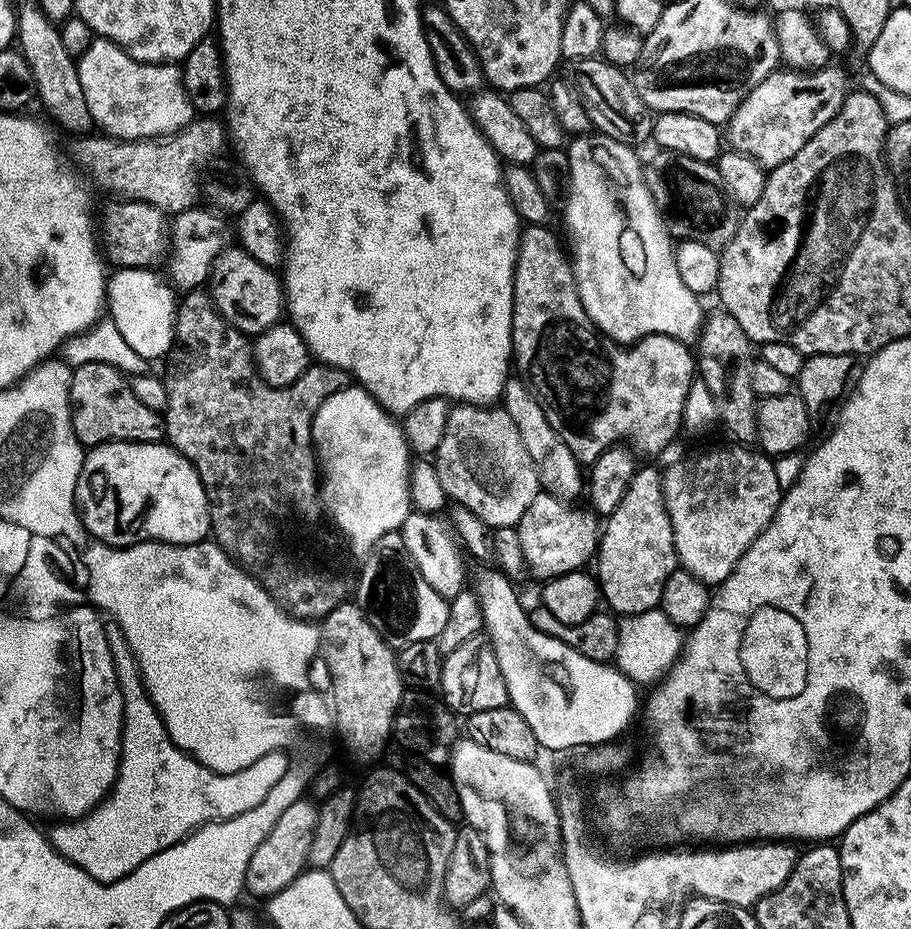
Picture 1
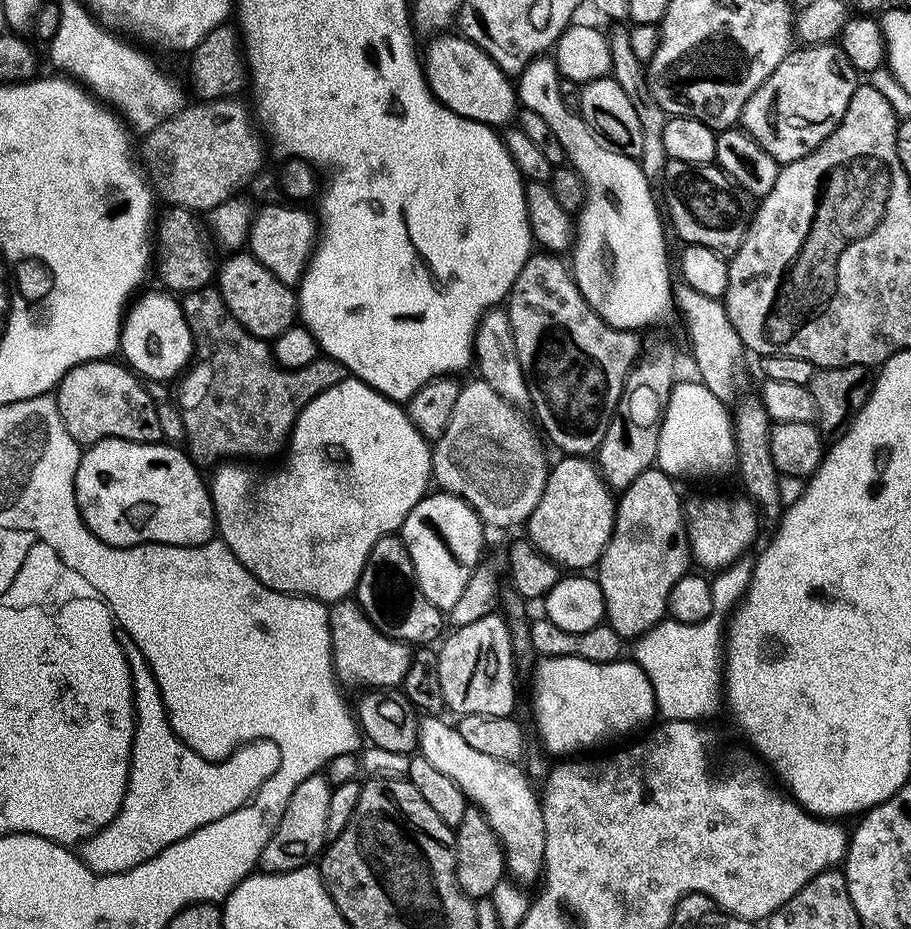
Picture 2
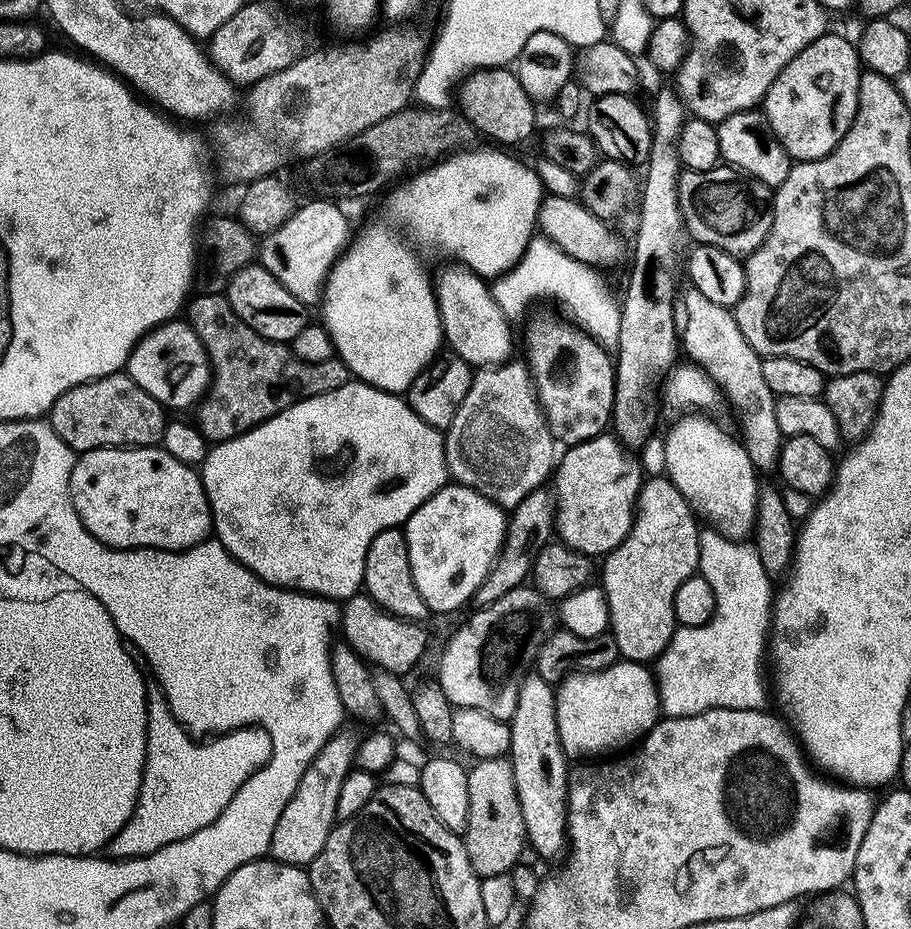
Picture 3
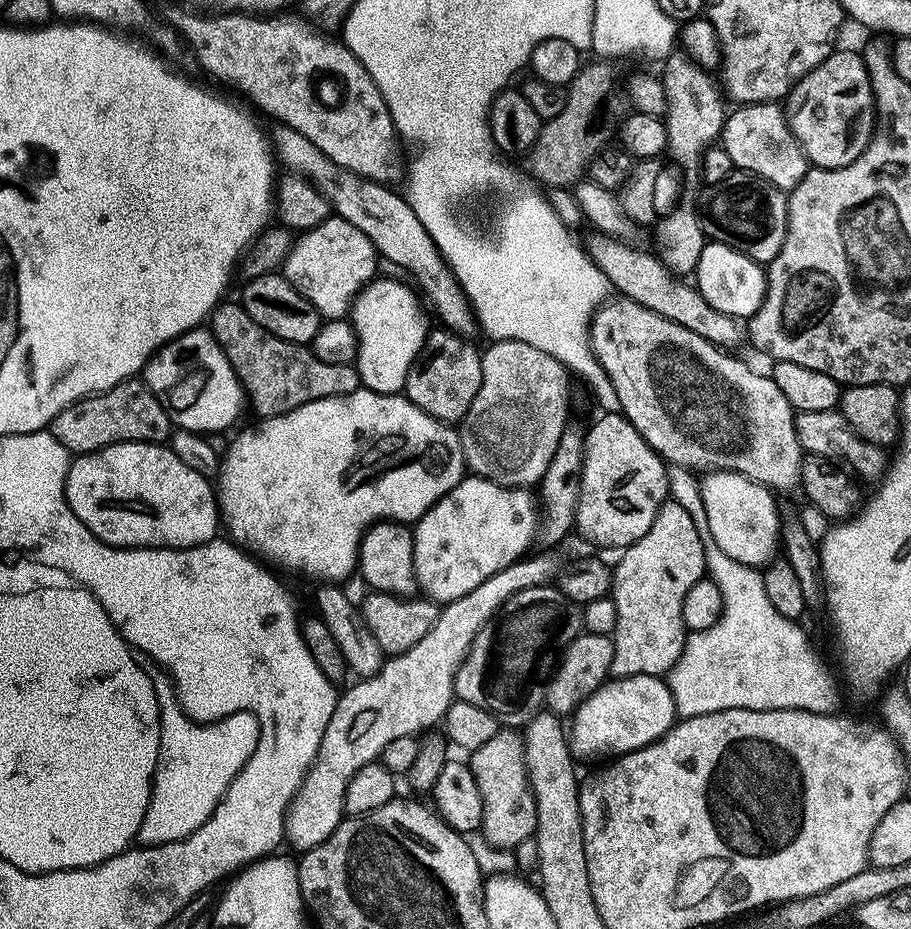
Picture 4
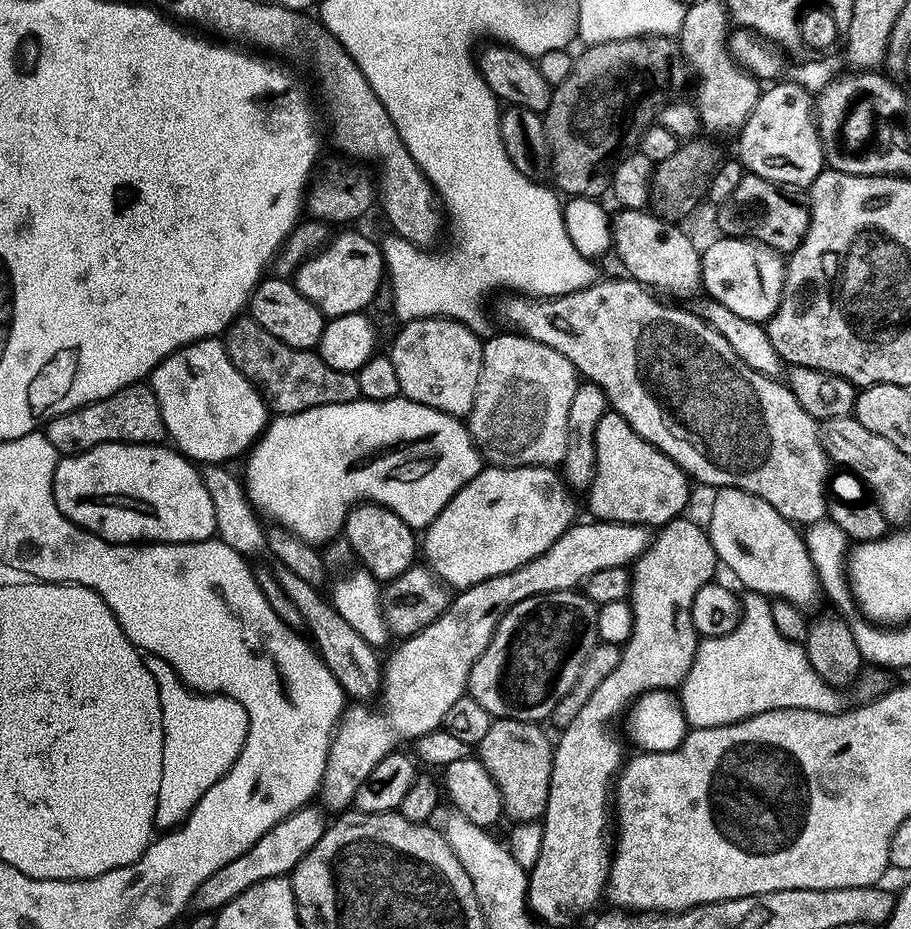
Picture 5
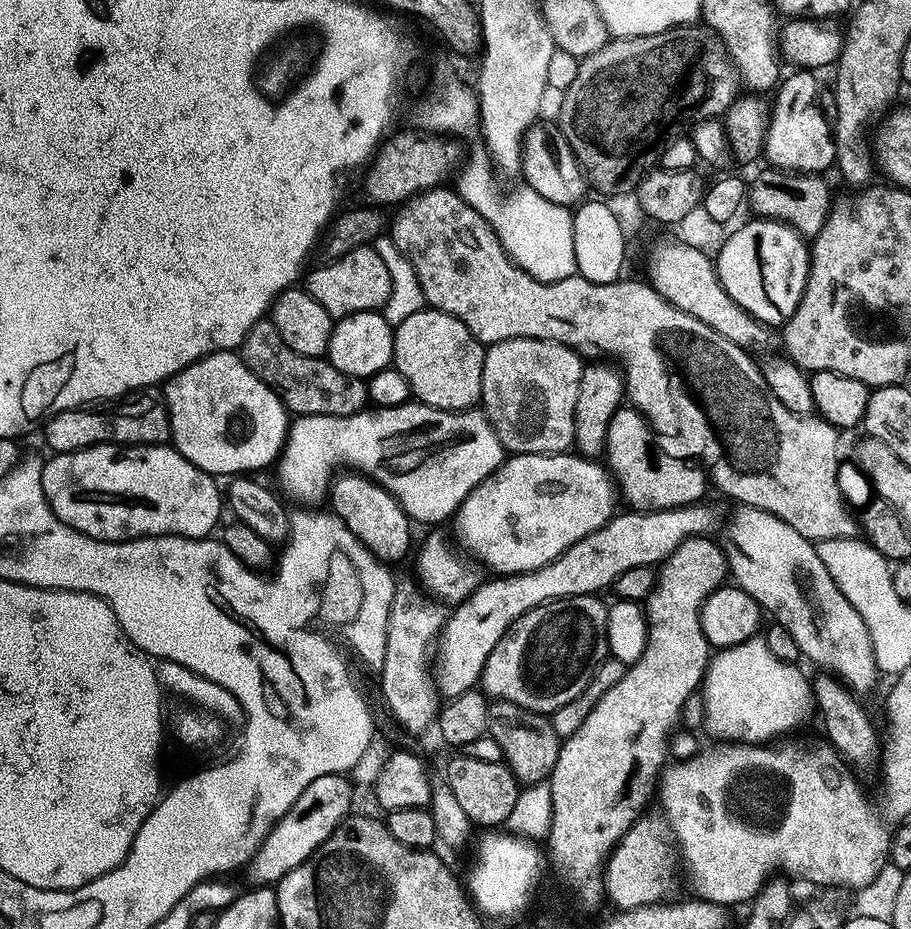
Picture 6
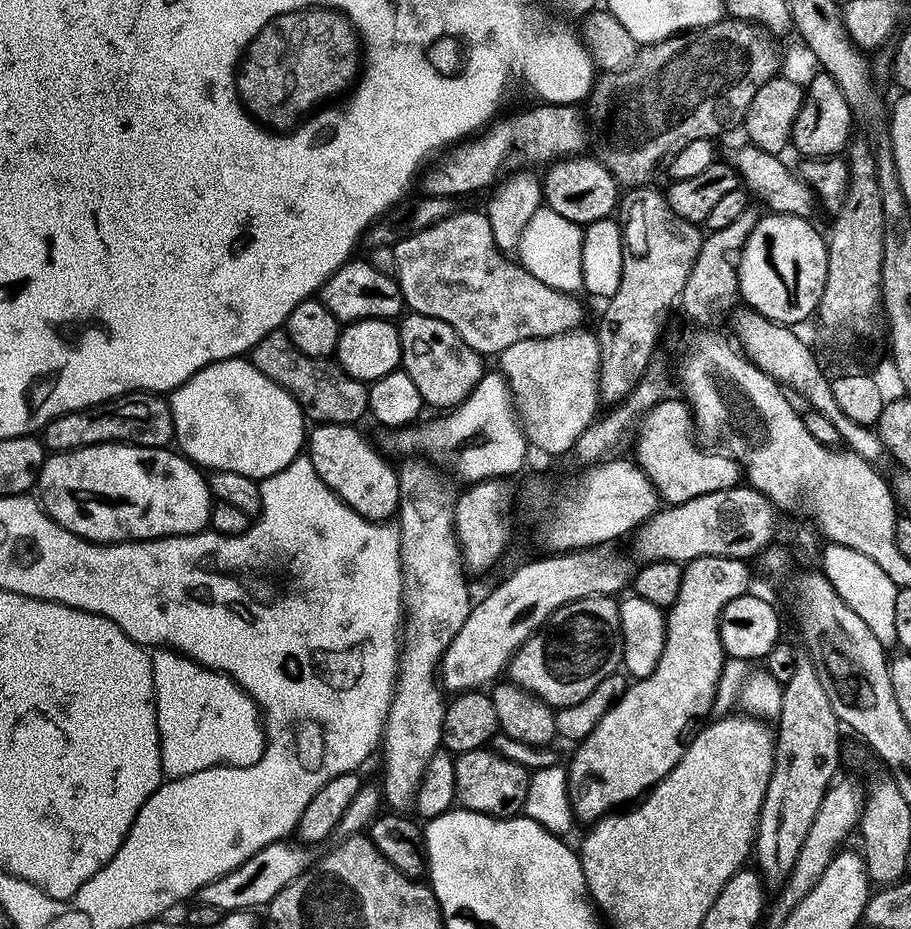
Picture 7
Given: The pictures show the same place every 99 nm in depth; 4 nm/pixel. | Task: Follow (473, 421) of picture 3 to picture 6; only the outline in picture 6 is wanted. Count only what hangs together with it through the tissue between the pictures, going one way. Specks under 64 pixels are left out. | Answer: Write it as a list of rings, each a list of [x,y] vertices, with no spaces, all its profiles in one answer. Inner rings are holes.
[[[510,338],[484,350],[480,404],[505,453],[566,452],[574,444],[574,402],[584,364],[579,352],[553,340]]]

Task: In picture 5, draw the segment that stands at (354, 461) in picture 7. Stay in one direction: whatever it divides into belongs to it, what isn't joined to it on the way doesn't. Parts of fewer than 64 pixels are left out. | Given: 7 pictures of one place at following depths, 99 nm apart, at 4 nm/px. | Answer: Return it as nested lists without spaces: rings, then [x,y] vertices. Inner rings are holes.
[[[356,504],[344,523],[343,539],[348,539],[354,555],[360,559],[359,567],[369,572],[377,582],[387,582],[398,578],[410,570],[418,560],[417,533],[394,510],[383,508],[380,504]]]

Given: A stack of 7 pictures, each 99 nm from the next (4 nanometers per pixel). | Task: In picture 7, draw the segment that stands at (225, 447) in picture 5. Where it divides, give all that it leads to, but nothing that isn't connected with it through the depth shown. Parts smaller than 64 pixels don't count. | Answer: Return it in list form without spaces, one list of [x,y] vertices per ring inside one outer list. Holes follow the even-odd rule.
[[[233,358],[230,360],[219,360],[210,366],[206,366],[202,370],[198,370],[190,378],[186,378],[186,382],[182,382],[177,388],[173,388],[167,397],[170,406],[170,414],[174,418],[174,444],[183,455],[187,456],[193,464],[204,470],[233,471],[234,474],[246,475],[250,479],[257,482],[264,480],[268,476],[278,474],[278,470],[282,470],[286,466],[290,466],[290,462],[294,462],[297,456],[301,455],[302,449],[306,444],[306,417],[302,409],[298,406],[298,402],[289,392],[282,390],[282,386],[278,386],[278,382],[270,382],[270,378],[266,378],[266,374],[262,374],[262,370],[258,370],[252,365],[251,359]]]

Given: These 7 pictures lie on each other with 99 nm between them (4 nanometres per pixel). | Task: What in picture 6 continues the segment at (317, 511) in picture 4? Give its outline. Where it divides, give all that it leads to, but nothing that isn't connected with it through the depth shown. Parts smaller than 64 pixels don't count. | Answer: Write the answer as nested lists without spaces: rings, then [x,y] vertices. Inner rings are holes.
[[[409,402],[389,408],[369,406],[349,416],[296,416],[288,425],[288,439],[280,453],[278,469],[281,486],[304,504],[323,501],[338,470],[351,470],[383,486],[402,506],[409,520],[417,525],[440,526],[443,520],[455,517],[463,500],[505,459],[498,434],[494,434],[483,411],[447,412]]]

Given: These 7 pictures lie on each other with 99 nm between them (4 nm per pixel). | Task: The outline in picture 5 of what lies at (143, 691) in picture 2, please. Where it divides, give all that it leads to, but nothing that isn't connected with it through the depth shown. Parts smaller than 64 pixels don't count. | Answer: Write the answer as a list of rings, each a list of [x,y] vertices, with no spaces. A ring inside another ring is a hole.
[[[144,656],[146,670],[158,682],[162,702],[162,786],[158,786],[156,828],[171,830],[187,820],[193,806],[218,778],[228,773],[242,746],[250,739],[248,711],[242,702],[219,694],[197,692],[181,680],[166,658]]]

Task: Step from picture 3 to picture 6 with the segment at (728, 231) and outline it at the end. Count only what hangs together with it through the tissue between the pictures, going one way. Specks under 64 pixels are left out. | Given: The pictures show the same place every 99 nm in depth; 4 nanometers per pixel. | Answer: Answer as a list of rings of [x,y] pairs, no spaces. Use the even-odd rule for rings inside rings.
[[[767,170],[757,178],[746,192],[746,201],[757,217],[779,220],[788,224],[803,238],[815,238],[826,226],[828,214],[834,207],[832,192],[825,177],[820,174],[797,174],[779,170]]]

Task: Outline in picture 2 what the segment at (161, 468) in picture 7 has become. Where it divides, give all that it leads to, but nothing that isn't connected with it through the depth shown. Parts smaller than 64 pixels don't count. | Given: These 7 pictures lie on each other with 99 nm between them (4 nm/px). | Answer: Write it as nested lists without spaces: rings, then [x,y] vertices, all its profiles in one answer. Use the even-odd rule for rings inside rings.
[[[103,440],[97,444],[91,445],[81,455],[78,462],[78,470],[74,478],[74,486],[76,487],[76,505],[80,511],[84,524],[92,531],[98,539],[106,542],[115,548],[133,548],[139,544],[169,544],[170,546],[198,546],[206,544],[213,539],[216,532],[216,517],[212,510],[212,493],[209,485],[200,477],[201,469],[192,465],[192,460],[184,452],[179,452],[179,447],[173,446],[168,442],[159,444],[135,444],[129,440]]]

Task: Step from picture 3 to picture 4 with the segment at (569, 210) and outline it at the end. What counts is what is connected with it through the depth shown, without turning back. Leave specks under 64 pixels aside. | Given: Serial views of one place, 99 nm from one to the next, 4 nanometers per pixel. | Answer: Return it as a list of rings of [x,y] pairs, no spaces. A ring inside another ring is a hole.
[[[603,234],[593,235],[594,238],[586,244],[586,251],[599,269],[606,274],[611,287],[621,297],[638,302],[647,309],[678,322],[687,329],[705,337],[711,344],[716,344],[724,350],[732,350],[739,344],[742,332],[738,330],[739,321],[735,317],[720,313],[706,302],[705,298],[693,285],[686,285],[671,273],[666,264],[657,255],[640,252],[630,248],[630,244]]]

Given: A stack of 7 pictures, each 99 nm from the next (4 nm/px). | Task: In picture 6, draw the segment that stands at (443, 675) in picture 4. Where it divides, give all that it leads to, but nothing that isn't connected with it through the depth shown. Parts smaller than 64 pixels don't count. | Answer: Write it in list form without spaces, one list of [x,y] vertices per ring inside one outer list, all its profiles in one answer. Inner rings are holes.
[[[704,502],[688,504],[685,508],[661,512],[621,511],[546,566],[485,579],[470,598],[447,613],[434,652],[434,679],[439,695],[451,698],[477,687],[490,650],[498,646],[498,638],[522,614],[534,610],[534,606],[571,596],[603,593],[603,588],[611,589],[626,570],[634,570],[634,566],[659,566],[686,538],[712,534],[716,528],[716,512],[706,505]]]

